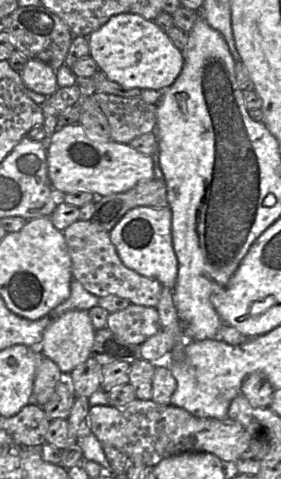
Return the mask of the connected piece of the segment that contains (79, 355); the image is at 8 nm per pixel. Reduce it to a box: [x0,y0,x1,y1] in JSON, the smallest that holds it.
[39,311,95,374]

